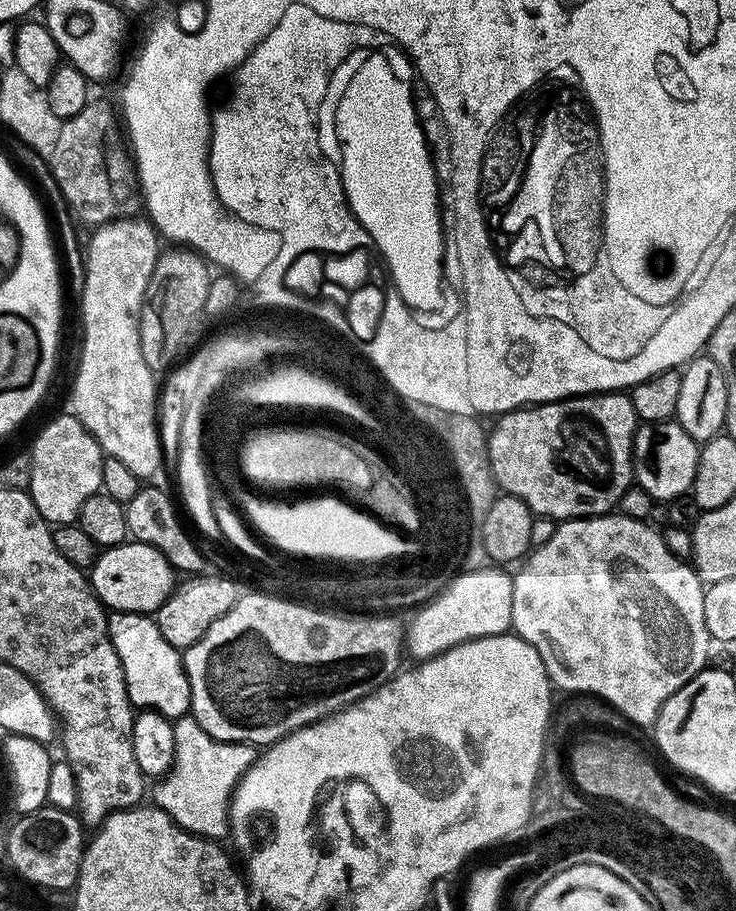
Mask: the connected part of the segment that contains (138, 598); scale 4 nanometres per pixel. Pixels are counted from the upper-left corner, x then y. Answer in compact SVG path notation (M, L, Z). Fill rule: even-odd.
M131 541L118 547L105 549L91 569L90 579L96 596L111 611L156 614L176 589L176 571L160 551L144 543Z

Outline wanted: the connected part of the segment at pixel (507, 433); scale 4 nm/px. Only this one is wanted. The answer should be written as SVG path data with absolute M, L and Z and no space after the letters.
M589 394L577 396L570 400L558 400L555 404L538 404L521 408L515 412L507 413L495 421L496 429L491 429L488 438L488 454L490 466L494 472L497 489L505 497L512 496L520 499L529 507L532 515L536 518L545 516L548 520L555 522L567 522L569 520L595 520L597 516L606 516L617 511L616 508L624 500L624 495L634 488L634 465L632 463L632 451L636 441L636 430L638 421L636 411L631 399L624 394Z

